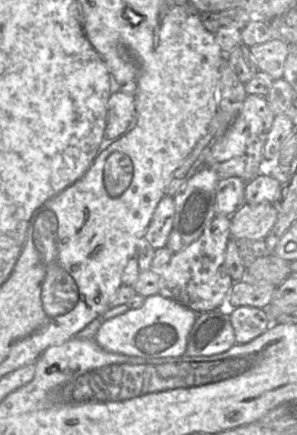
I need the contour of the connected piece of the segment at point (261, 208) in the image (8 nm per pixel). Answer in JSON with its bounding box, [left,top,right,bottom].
[230,203,278,240]

